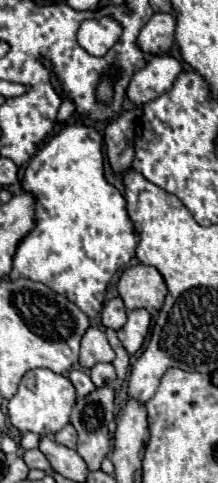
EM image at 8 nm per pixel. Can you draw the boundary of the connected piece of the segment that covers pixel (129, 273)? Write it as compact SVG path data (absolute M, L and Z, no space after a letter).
M145 264L127 268L117 282L117 290L127 310L145 308L153 318L159 314L167 296L167 286L159 270Z

